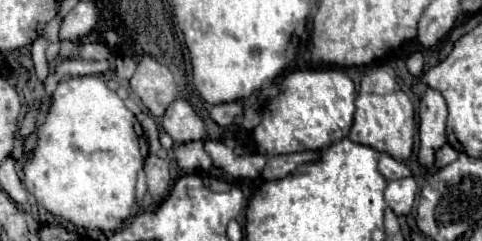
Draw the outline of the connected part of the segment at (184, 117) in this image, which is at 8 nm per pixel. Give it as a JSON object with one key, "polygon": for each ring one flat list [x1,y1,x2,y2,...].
{"polygon":[[177,99,167,107,161,125,175,143,197,141,203,137,203,121,185,99]]}

